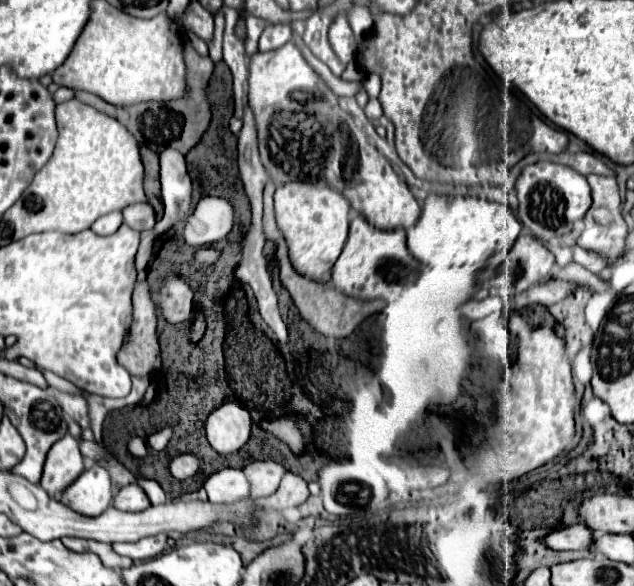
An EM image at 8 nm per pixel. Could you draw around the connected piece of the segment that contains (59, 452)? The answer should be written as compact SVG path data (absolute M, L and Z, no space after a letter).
M90 428L82 430L80 438L74 438L70 434L62 436L58 440L46 458L44 464L44 474L40 486L48 494L58 494L62 492L70 482L74 482L82 470L84 470L84 458L80 454L80 440L94 440L94 434Z

